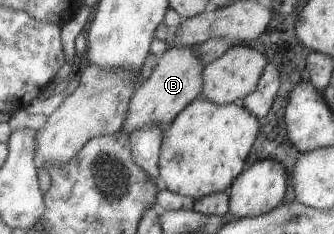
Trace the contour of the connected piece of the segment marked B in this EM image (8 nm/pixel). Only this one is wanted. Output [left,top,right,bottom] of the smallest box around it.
[122,46,204,135]

